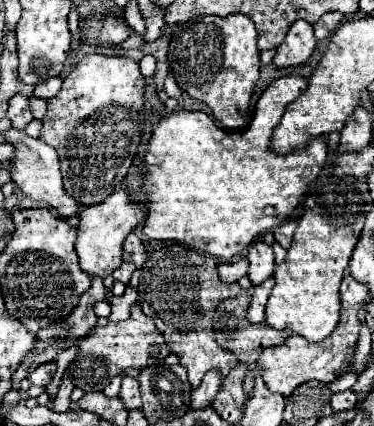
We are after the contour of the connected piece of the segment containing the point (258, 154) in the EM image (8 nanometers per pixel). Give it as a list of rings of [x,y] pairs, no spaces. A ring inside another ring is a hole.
[[[283,76],[271,82],[261,98],[257,100],[253,120],[243,130],[221,130],[205,112],[173,112],[163,118],[151,134],[145,152],[145,170],[143,170],[143,194],[145,194],[145,226],[143,234],[151,240],[173,240],[185,246],[195,248],[197,252],[217,256],[221,260],[229,260],[243,252],[253,238],[257,238],[263,230],[271,230],[285,222],[289,214],[297,208],[301,198],[305,196],[309,182],[317,178],[321,172],[325,158],[309,156],[309,150],[303,154],[287,154],[279,156],[267,148],[271,132],[281,120],[285,106],[301,96],[307,88],[307,80],[301,76]]]

